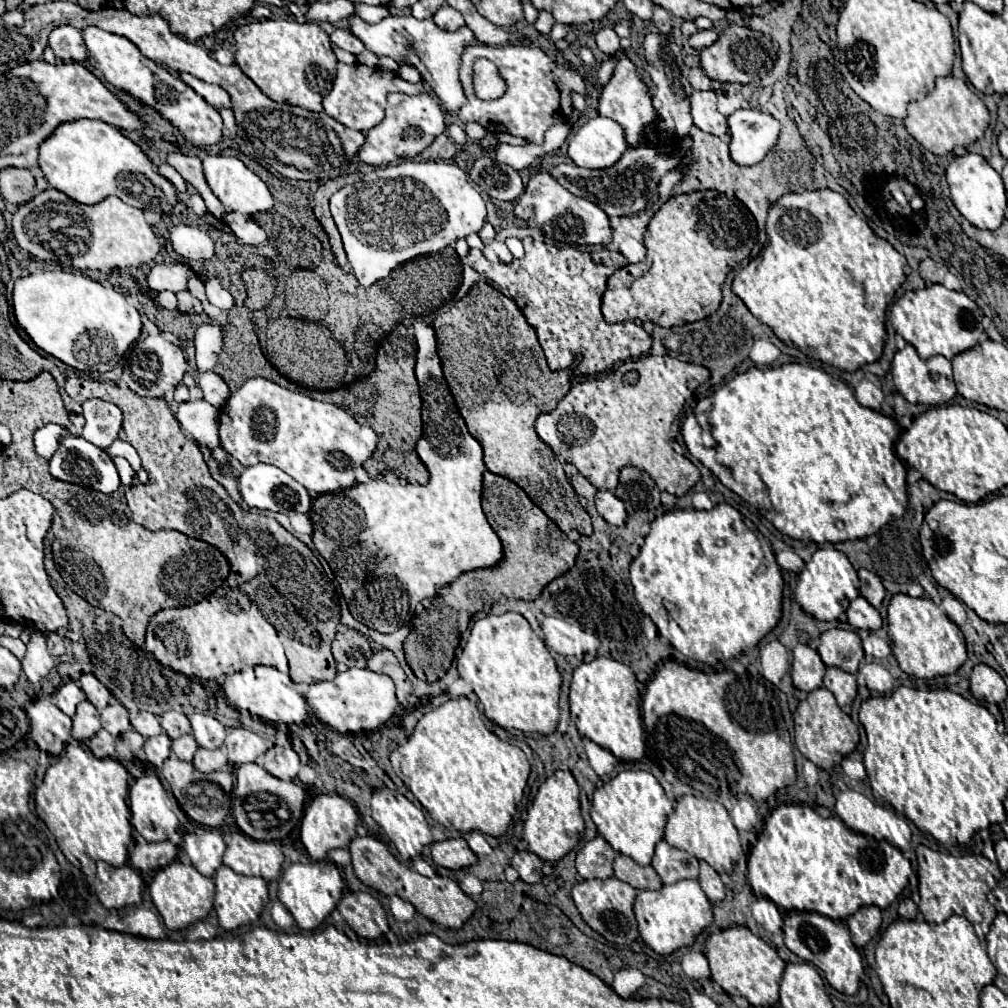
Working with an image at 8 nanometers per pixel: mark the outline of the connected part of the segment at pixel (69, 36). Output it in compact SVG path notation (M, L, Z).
M59 25L49 35L49 47L61 61L85 61L87 47L81 31L73 25Z

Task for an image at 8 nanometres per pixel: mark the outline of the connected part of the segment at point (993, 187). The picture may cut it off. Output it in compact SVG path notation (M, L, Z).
M965 153L955 157L947 167L947 183L951 187L951 201L959 209L959 213L977 229L999 229L1005 219L1007 209L1007 193L1003 187L1001 175L981 157L973 153Z

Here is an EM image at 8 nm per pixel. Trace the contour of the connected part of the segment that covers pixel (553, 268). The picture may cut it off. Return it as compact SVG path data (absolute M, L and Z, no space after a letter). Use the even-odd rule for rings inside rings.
M525 237L523 245L525 255L511 263L489 265L479 249L471 249L471 253L463 257L463 263L495 283L519 305L525 319L535 327L547 363L553 371L569 369L577 353L583 355L583 361L579 363L575 377L581 377L603 373L619 359L637 359L651 351L653 337L639 323L625 321L611 325L603 319L601 297L607 289L607 279L615 271L613 267L595 263L585 247L555 247L533 237Z

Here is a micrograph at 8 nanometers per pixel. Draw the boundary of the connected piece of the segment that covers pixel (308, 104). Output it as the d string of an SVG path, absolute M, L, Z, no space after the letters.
M285 19L255 21L235 31L235 63L273 101L321 111L323 97L331 91L337 59L331 51L329 35L317 23L297 23Z

